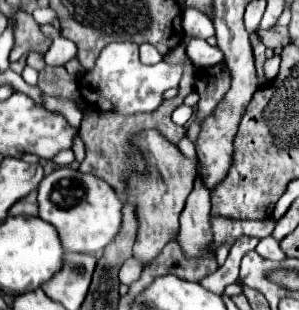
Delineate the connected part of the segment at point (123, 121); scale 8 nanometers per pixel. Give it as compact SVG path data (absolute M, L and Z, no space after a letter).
M190 64L184 70L184 76L180 80L179 93L176 98L164 100L152 114L132 114L132 118L124 118L120 114L104 114L104 110L96 110L96 106L86 104L86 112L84 112L84 118L82 118L82 124L80 124L80 138L84 140L84 146L86 146L86 158L84 158L84 162L80 164L78 170L80 172L90 172L90 174L96 174L96 176L104 178L118 194L122 194L124 192L122 170L136 168L142 162L140 152L130 144L132 134L142 132L144 128L156 128L174 144L184 136L186 130L182 126L176 126L170 120L170 114L172 114L174 108L183 104L186 94L192 92L192 85L194 90L195 71L195 67Z

